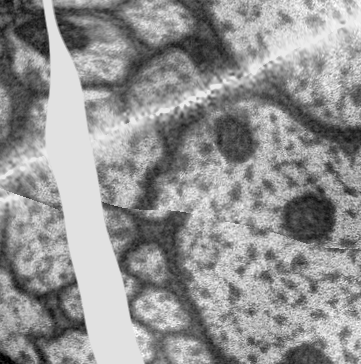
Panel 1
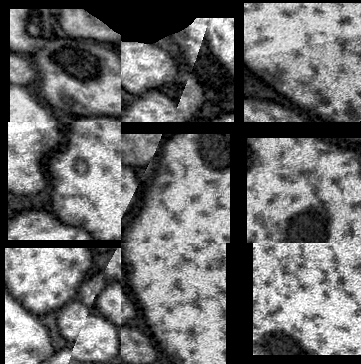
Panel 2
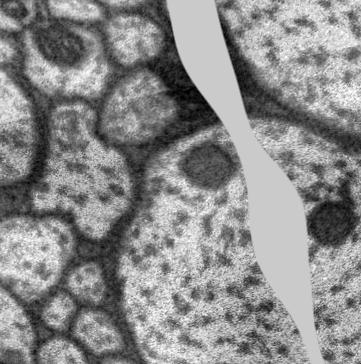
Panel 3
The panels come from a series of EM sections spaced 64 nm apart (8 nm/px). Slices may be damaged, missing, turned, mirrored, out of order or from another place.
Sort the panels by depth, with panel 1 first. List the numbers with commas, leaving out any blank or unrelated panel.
1, 2, 3

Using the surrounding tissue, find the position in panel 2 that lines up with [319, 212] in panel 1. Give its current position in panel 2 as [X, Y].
[317, 226]

